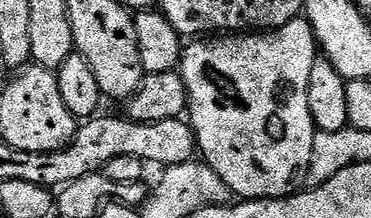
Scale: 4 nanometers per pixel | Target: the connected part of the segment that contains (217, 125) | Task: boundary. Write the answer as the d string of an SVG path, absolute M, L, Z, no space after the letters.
M305 17L293 18L279 30L265 32L234 32L229 36L210 36L205 40L194 40L182 52L180 73L187 88L189 98L188 121L190 129L194 131L194 140L200 151L201 161L213 168L216 176L228 184L228 188L239 199L253 200L256 198L284 198L295 189L294 181L299 181L300 175L307 171L312 160L313 138L315 136L312 112L308 108L308 76L312 72L312 64L316 57L316 39L314 30Z

